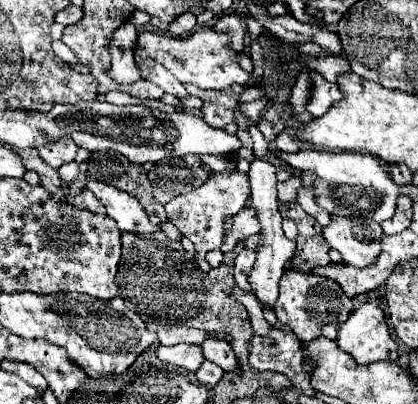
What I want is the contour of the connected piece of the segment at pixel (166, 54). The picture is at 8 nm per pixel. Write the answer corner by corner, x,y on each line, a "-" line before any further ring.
201,27
189,37
169,37
165,33
139,33
135,59
157,59
165,65
181,83
195,83
201,89
227,89
233,83
245,85
251,73
243,71
237,63
239,55
229,49
229,37
225,33
215,33
211,27

